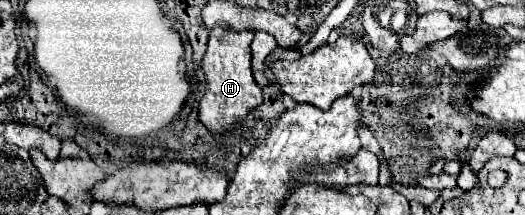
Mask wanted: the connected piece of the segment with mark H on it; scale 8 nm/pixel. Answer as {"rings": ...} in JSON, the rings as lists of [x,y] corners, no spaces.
{"rings":[[[227,23],[209,29],[207,51],[201,67],[205,73],[205,95],[199,101],[199,121],[207,129],[221,133],[241,121],[251,109],[261,105],[261,89],[251,75],[251,41],[255,31],[235,31]]]}

